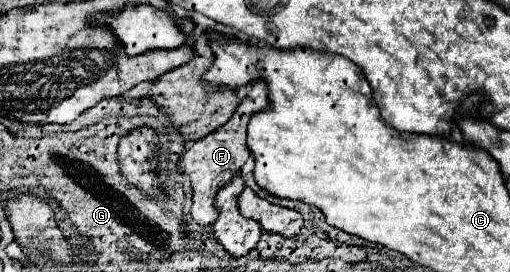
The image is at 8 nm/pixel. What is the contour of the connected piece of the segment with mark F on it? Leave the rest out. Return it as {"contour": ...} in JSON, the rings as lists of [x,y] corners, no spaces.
{"contour":[[[256,81],[256,85],[252,85],[252,89],[246,93],[246,97],[242,99],[242,103],[238,105],[238,111],[234,111],[234,115],[228,119],[226,125],[222,125],[220,129],[216,129],[212,135],[192,143],[190,149],[186,149],[178,161],[178,171],[182,171],[184,175],[188,175],[190,183],[192,183],[192,209],[190,215],[198,225],[214,225],[218,211],[214,207],[214,199],[216,193],[228,185],[228,181],[232,181],[232,177],[242,169],[242,165],[248,161],[250,151],[246,147],[246,125],[250,121],[250,117],[256,111],[262,111],[268,107],[268,89],[264,81]]]}

